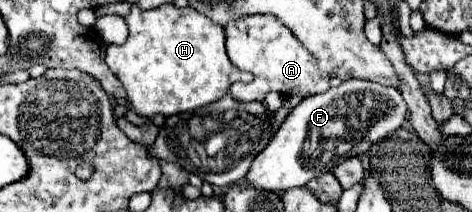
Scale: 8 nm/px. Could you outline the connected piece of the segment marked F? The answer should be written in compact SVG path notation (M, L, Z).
M348 79L324 93L304 97L284 119L270 143L254 157L248 181L266 191L304 187L310 179L332 171L350 157L362 157L368 149L392 135L406 121L406 103L398 89L366 79Z

